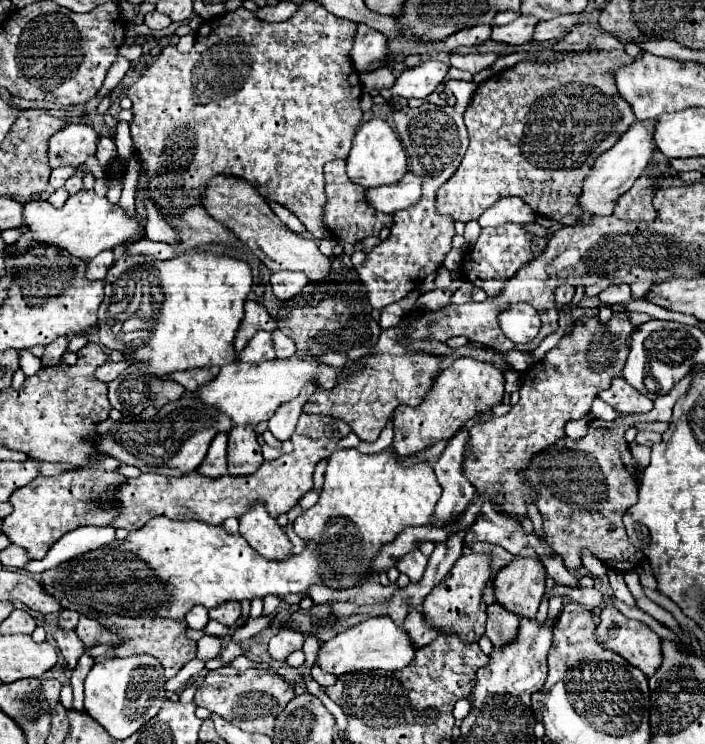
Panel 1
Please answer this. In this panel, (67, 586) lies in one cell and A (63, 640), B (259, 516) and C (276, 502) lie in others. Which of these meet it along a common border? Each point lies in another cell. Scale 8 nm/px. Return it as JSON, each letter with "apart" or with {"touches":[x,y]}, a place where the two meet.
{"A":"apart","B":{"touches":[259,553]},"C":{"touches":[176,519]}}

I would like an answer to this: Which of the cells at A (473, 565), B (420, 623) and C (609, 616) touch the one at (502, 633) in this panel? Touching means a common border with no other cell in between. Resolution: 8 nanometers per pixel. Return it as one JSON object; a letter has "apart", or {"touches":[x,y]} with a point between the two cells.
{"A":{"touches":[485,620]},"B":"apart","C":"apart"}

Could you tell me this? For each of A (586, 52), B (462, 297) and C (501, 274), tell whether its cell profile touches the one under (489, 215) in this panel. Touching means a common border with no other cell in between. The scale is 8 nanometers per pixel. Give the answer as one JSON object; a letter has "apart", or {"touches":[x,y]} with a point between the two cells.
{"A":{"touches":[511,196]},"B":"apart","C":{"touches":[504,223]}}

